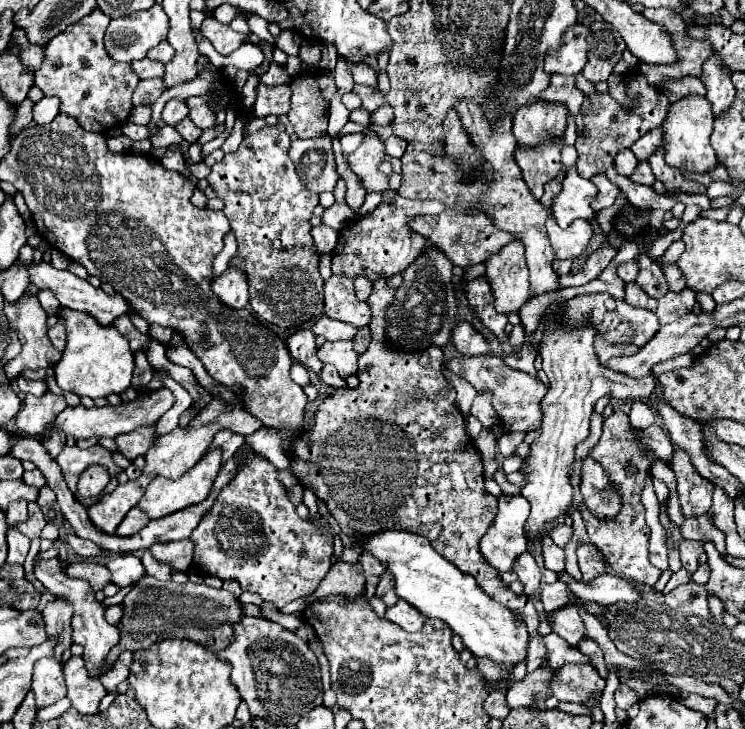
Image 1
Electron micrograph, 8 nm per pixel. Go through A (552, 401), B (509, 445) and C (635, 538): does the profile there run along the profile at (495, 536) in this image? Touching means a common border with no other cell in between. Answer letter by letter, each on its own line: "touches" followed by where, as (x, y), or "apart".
A: touches (528, 516)
B: apart
C: apart

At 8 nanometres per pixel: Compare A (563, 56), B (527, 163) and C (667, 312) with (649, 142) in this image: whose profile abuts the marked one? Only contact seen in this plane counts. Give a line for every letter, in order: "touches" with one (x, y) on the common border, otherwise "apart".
A: apart
B: apart
C: apart

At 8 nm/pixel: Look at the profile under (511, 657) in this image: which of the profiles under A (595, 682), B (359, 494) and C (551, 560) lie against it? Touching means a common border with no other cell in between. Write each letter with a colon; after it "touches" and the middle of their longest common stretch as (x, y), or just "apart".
A: apart
B: touches (444, 558)
C: apart

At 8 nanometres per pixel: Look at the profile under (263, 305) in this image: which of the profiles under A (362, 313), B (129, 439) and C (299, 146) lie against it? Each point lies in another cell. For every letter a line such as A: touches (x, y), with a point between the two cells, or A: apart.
A: touches (323, 296)
B: apart
C: touches (298, 173)

